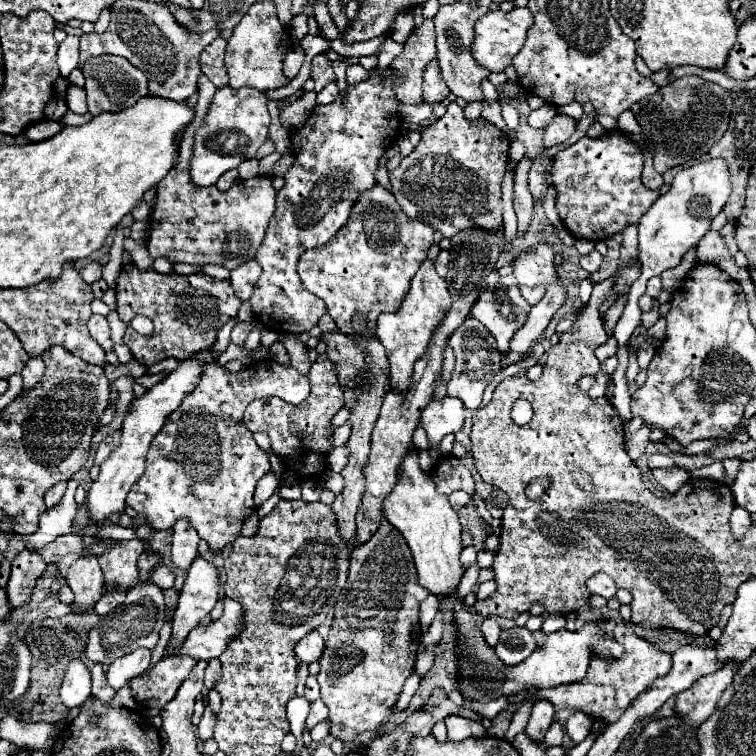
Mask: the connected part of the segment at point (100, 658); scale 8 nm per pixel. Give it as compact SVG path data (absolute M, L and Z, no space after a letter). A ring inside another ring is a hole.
M137 584L137 588L129 590L127 600L119 608L101 616L99 624L89 630L85 656L95 664L109 666L113 664L115 658L125 656L141 646L153 648L159 640L159 630L163 622L165 622L165 602L161 588L155 584Z

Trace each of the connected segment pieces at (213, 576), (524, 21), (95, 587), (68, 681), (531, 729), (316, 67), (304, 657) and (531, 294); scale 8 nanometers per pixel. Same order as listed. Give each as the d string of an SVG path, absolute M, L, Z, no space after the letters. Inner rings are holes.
M195 558L189 568L189 576L179 594L179 604L171 620L171 640L167 646L171 654L183 646L189 632L195 626L199 626L205 620L205 616L213 610L219 598L217 594L219 594L217 568L203 558Z
M513 8L511 12L501 12L501 10L489 12L477 22L477 28L475 28L475 42L473 42L475 60L481 66L489 68L491 72L503 72L511 64L519 48L525 44L527 30L531 26L533 26L533 14L529 8Z
M83 556L77 562L73 562L69 566L65 580L73 590L75 604L81 608L81 612L93 610L95 602L101 598L101 588L103 588L103 572L99 568L97 558Z
M71 660L59 696L67 708L81 706L91 696L91 674L83 660Z
M535 702L533 712L531 712L531 718L529 718L529 724L527 724L527 730L525 730L525 734L529 736L531 742L535 742L535 744L541 744L543 742L545 732L551 726L553 712L555 710L553 710L553 706L549 702Z
M325 52L317 54L311 62L311 78L315 80L315 92L321 92L329 82L335 82L335 72L331 68L331 60Z
M317 630L309 632L307 636L303 636L301 642L295 644L295 654L297 654L297 660L299 662L305 662L305 664L311 664L311 662L317 662L323 654L323 638Z
M521 286L521 296L523 296L531 306L535 306L535 304L545 296L545 288L523 288L523 286Z

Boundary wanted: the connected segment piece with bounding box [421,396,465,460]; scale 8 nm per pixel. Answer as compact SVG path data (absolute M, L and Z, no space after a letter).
M447 396L445 400L431 400L429 406L423 410L421 426L427 432L427 438L431 442L431 458L437 460L441 454L437 450L441 438L445 434L455 434L461 430L465 422L465 408L461 400Z

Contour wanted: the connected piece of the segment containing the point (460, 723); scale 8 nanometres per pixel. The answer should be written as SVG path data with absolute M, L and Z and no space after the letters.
M451 714L445 718L445 726L447 726L447 734L449 740L465 740L465 738L481 738L485 736L485 728L481 722L473 722L467 718L461 718L457 714Z

